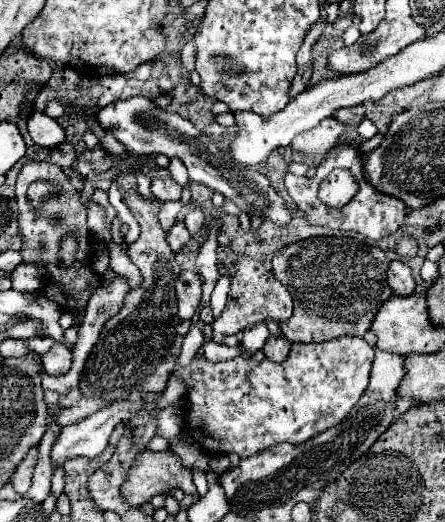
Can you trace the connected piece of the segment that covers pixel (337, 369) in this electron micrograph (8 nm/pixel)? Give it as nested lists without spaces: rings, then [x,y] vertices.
[[[340,336],[324,344],[292,344],[288,358],[280,364],[274,364],[268,358],[254,362],[252,358],[242,356],[218,364],[210,364],[204,358],[192,360],[190,366],[176,368],[176,376],[188,386],[188,414],[184,414],[186,434],[200,442],[202,448],[210,454],[236,452],[242,458],[260,454],[280,442],[302,444],[336,426],[358,402],[360,394],[368,386],[372,360],[374,348],[368,346],[362,338],[354,336]]]

